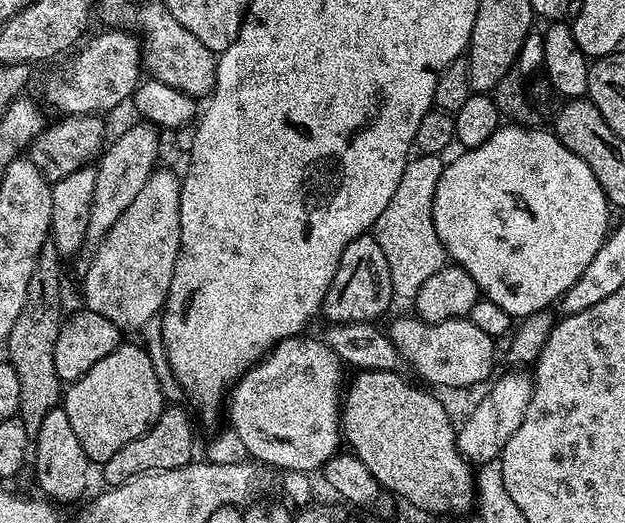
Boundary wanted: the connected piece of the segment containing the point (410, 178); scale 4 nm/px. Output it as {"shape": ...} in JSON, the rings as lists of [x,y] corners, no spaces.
{"shape":[[[420,153],[413,156],[409,160],[408,166],[402,171],[402,179],[398,179],[398,187],[395,188],[390,203],[386,203],[382,215],[378,215],[378,219],[371,227],[371,236],[376,238],[378,247],[382,247],[382,255],[386,255],[386,267],[390,267],[392,291],[397,298],[415,298],[422,283],[426,283],[426,279],[430,279],[430,275],[434,275],[446,263],[444,248],[438,239],[438,233],[434,231],[434,217],[432,215],[434,191],[445,164],[445,158],[435,153]]]}

